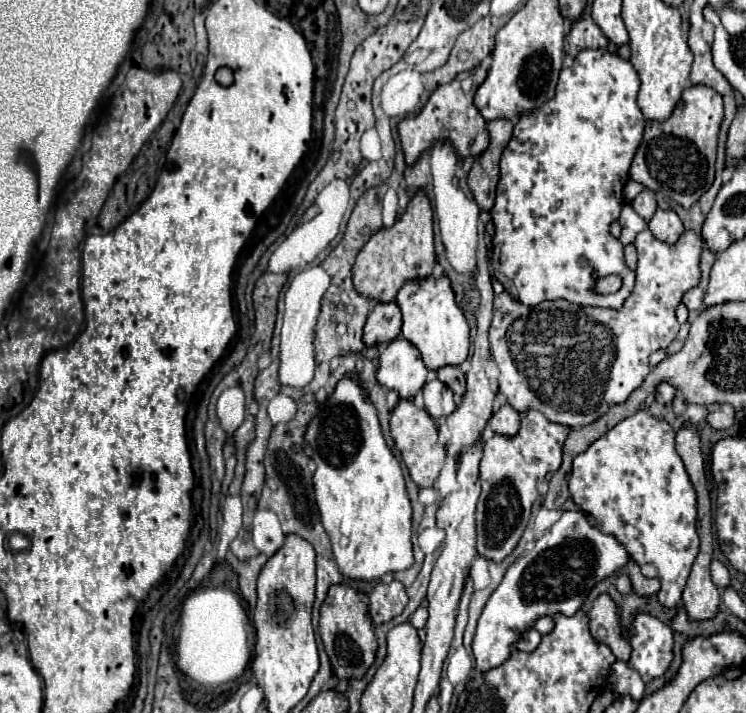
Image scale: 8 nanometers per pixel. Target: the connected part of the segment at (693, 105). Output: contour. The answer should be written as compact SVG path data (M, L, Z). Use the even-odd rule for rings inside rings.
M691 86L683 90L679 106L665 122L647 122L643 144L639 146L629 178L645 188L675 200L683 208L697 202L713 184L717 134L723 122L723 100L709 86Z

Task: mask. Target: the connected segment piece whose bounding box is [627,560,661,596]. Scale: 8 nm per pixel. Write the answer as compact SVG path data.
M629 560L627 564L627 570L629 570L629 578L633 582L633 590L635 594L639 596L651 596L651 594L657 594L659 588L661 588L661 582L657 578L645 578L637 566L635 560Z

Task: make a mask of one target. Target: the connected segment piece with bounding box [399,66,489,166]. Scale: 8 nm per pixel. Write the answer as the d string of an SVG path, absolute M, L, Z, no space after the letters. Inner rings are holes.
M479 66L469 72L461 72L453 82L439 86L417 116L399 122L399 136L401 136L401 146L407 166L413 166L419 160L419 154L423 154L423 150L431 150L437 142L449 142L459 160L465 160L469 156L479 158L479 154L489 144L489 134L487 134L487 122L483 120L483 116L473 104L473 96L481 86L481 82L485 80L485 76L487 72ZM465 80L471 82L471 88L467 92L463 90Z

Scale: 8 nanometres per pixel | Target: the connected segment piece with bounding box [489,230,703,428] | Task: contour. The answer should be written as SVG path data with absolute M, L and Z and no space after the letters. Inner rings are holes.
M643 230L635 238L635 248L639 254L635 288L619 310L579 306L567 300L547 300L529 308L507 292L495 296L489 342L499 366L499 392L517 412L539 410L549 422L569 428L587 426L599 420L611 406L625 402L629 394L643 384L645 376L651 372L649 356L657 350L665 350L679 332L675 308L681 304L683 294L699 284L699 256L703 244L691 230L687 230L675 244L659 242L650 230Z

